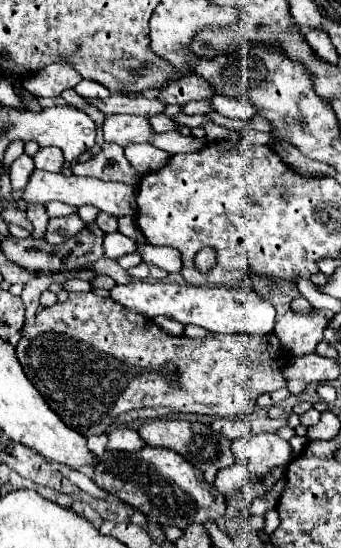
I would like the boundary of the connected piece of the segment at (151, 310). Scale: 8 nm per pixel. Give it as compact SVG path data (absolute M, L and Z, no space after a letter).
M132 281L126 285L116 285L110 297L126 305L130 311L146 317L170 317L184 325L198 325L210 333L250 333L250 335L270 335L274 329L276 311L270 301L262 299L252 289L226 289L226 287L194 287L178 283L146 283Z

